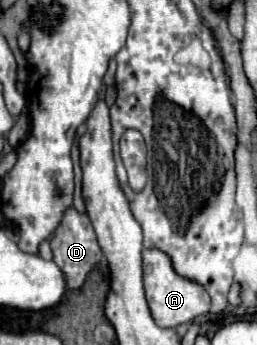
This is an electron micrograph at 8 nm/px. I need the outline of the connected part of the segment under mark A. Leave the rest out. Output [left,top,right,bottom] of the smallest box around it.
[142,249,210,327]

